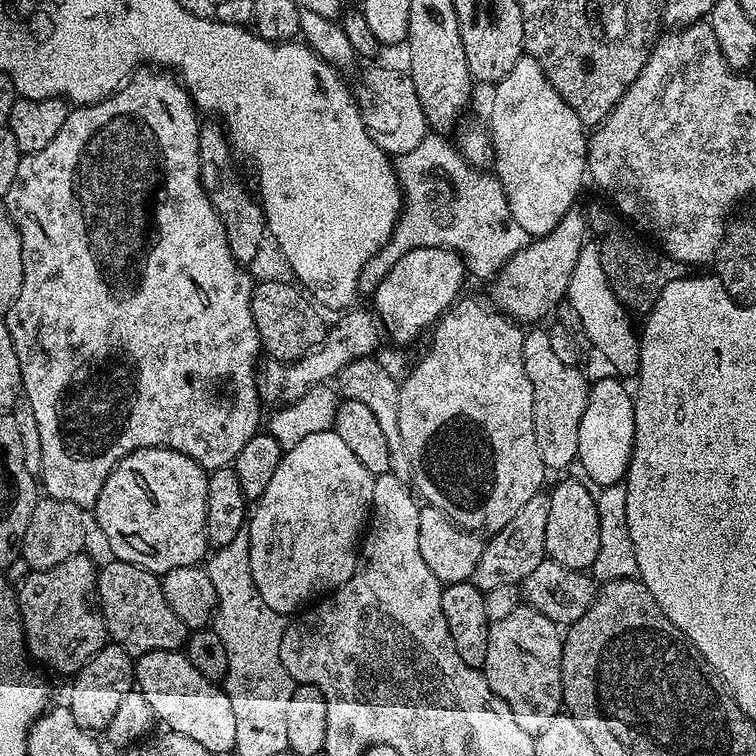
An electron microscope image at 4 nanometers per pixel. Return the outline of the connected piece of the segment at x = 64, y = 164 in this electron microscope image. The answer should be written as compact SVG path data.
M148 70L133 72L129 76L127 84L120 87L113 96L107 96L106 99L99 100L96 104L81 104L73 107L68 113L66 122L62 122L62 130L58 130L58 134L54 134L54 138L50 138L50 146L42 146L42 150L21 155L18 174L14 178L10 190L2 198L2 207L6 209L8 217L14 222L22 242L22 290L17 294L16 301L8 307L8 311L3 313L2 323L10 330L10 338L14 342L14 350L18 354L20 373L24 383L23 399L34 410L34 418L38 421L38 434L42 437L42 470L38 480L42 485L44 496L58 498L62 502L74 502L74 506L85 510L91 509L95 505L98 494L102 494L102 486L106 486L106 478L110 478L117 462L140 448L169 448L175 452L181 452L194 462L198 462L200 467L205 470L227 468L235 465L242 446L246 446L246 442L250 442L250 438L257 436L262 428L262 420L260 424L262 406L256 403L256 383L252 380L252 376L258 372L258 365L261 363L260 356L262 357L260 335L254 326L254 314L252 313L254 279L252 280L251 274L248 273L249 269L234 258L234 254L228 245L222 218L214 210L214 206L204 189L204 184L200 180L200 126L202 116L196 104L192 101L192 95L175 75L164 70L144 71Z

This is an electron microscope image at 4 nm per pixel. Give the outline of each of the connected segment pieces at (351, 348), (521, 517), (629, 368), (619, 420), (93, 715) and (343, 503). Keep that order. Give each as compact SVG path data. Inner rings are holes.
M361 306L353 307L345 311L344 316L336 325L327 329L324 343L311 349L307 356L301 356L299 360L282 360L269 359L262 368L262 385L264 395L269 401L280 400L276 402L291 402L302 398L308 389L314 384L323 384L331 381L334 377L347 367L352 360L360 357L371 357L376 351L375 348L380 344L382 337L382 325L379 316L375 311L368 312Z
M541 490L502 530L491 533L487 537L482 552L482 558L478 560L478 566L474 568L471 583L477 584L480 591L485 593L495 590L498 586L519 585L538 566L538 562L546 559L544 547L546 546L546 518L550 514L549 493Z
M585 243L582 254L578 254L578 262L570 278L566 300L574 306L574 314L578 314L583 339L585 341L588 339L591 347L606 354L607 359L614 366L616 376L635 377L640 371L640 337L637 329L632 329L633 317L608 284L606 274L602 270L600 249L595 243Z
M616 376L591 382L588 405L582 414L582 423L578 426L578 468L585 472L583 475L593 485L600 488L621 483L627 477L628 463L632 457L636 406L633 393L627 392L624 384L625 381Z
M108 642L92 655L74 673L72 689L68 692L66 706L74 714L74 722L82 726L87 732L100 734L108 727L108 723L114 718L118 706L122 706L122 700L126 694L134 688L134 657L126 649L117 644Z
M334 430L310 434L307 438L302 438L302 442L298 442L293 448L285 451L284 457L280 459L280 465L274 470L274 478L270 478L270 486L266 486L260 499L255 501L250 512L250 519L246 524L246 531L250 538L250 570L254 578L254 586L258 586L258 594L262 594L262 602L266 602L266 606L270 606L270 610L281 614L296 611L299 613L309 602L335 592L355 574L358 567L358 553L362 548L362 533L370 519L373 498L374 477L372 472L366 470L366 466L356 457L354 450L350 450L350 446L346 446L346 442L342 442L342 438Z

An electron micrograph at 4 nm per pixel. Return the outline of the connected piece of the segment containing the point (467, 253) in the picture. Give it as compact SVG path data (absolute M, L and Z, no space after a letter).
M428 134L414 150L400 154L395 161L402 193L400 216L382 250L366 262L360 275L361 293L375 293L394 262L398 262L402 254L410 254L410 250L453 248L463 256L471 275L473 272L478 279L488 282L510 257L530 242L526 230L514 222L514 214L510 214L499 180L491 171L477 171L464 159L459 147L448 139L444 134Z

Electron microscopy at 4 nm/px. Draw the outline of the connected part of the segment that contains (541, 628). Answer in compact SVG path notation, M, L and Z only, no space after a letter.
M521 606L507 618L493 620L489 623L486 662L482 669L484 677L490 690L494 690L494 694L498 698L502 698L502 702L506 702L506 706L510 706L518 726L522 726L522 730L526 730L526 734L530 734L533 738L542 734L542 730L546 730L546 725L555 716L561 715L564 687L560 673L560 659L563 649L564 641L561 629L554 622L550 622L550 618L546 618L546 614L538 614L538 610L533 608Z

